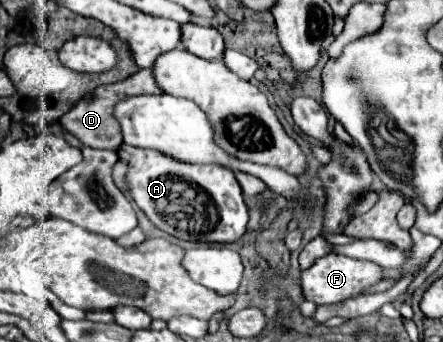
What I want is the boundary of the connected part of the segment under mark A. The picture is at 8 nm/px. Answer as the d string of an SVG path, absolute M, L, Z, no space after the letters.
M126 144L118 148L118 160L128 166L126 184L132 200L156 228L170 236L190 242L234 242L246 232L248 208L232 170L218 164L178 162L156 150Z

